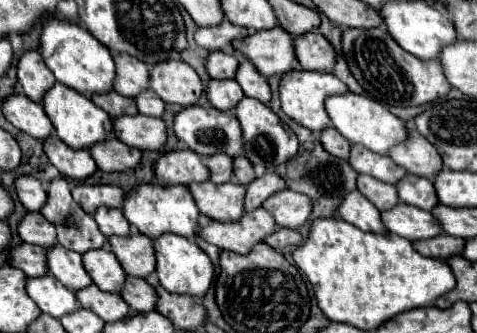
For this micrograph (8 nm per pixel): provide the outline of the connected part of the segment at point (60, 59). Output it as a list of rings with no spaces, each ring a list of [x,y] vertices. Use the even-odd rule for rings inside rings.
[[[47,17],[41,27],[39,53],[45,65],[51,69],[55,79],[83,95],[91,93],[107,93],[113,89],[115,79],[115,63],[107,47],[103,47],[85,27],[61,21],[55,17]]]

